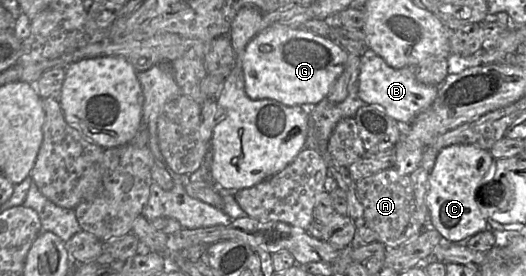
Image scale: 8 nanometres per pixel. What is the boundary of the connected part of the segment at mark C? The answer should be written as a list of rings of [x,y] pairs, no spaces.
[[[454,144],[442,148],[438,154],[433,169],[429,173],[426,204],[430,215],[430,227],[436,229],[443,239],[454,244],[465,244],[466,240],[475,234],[488,229],[488,222],[484,216],[483,206],[476,194],[481,180],[490,175],[495,159],[489,150],[469,144]]]

